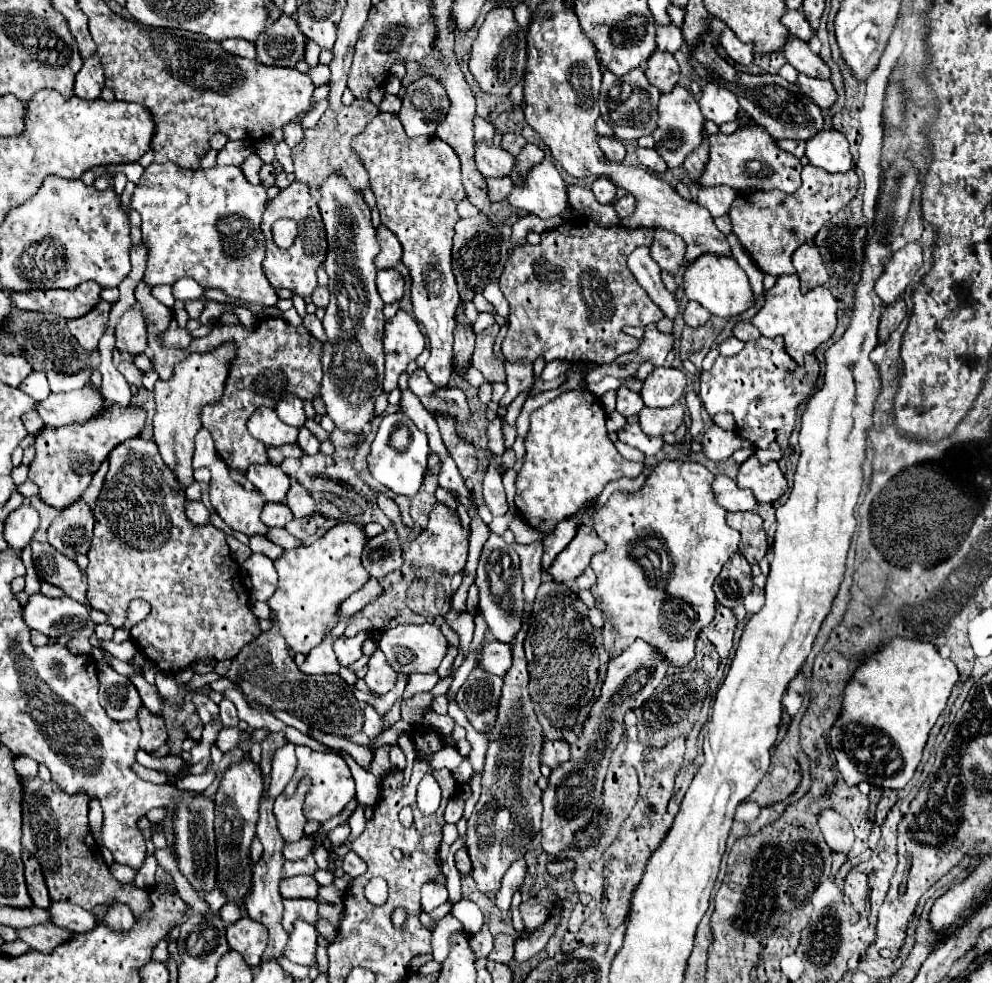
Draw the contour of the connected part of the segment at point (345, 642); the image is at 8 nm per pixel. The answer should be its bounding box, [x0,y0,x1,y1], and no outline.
[335,631,370,667]

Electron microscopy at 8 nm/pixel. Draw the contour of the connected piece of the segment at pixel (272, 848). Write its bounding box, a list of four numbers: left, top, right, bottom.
[243,801,289,961]

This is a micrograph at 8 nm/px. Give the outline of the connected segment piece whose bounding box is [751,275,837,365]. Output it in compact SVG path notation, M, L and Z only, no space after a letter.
M781 275L773 289L767 291L767 299L763 309L751 319L751 323L761 331L763 337L783 337L785 351L797 365L803 365L803 355L813 353L819 345L831 339L837 325L837 301L833 299L827 287L815 287L809 293L799 291L797 275Z

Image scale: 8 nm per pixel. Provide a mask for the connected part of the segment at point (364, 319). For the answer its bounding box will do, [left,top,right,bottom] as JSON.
[319,177,385,435]

